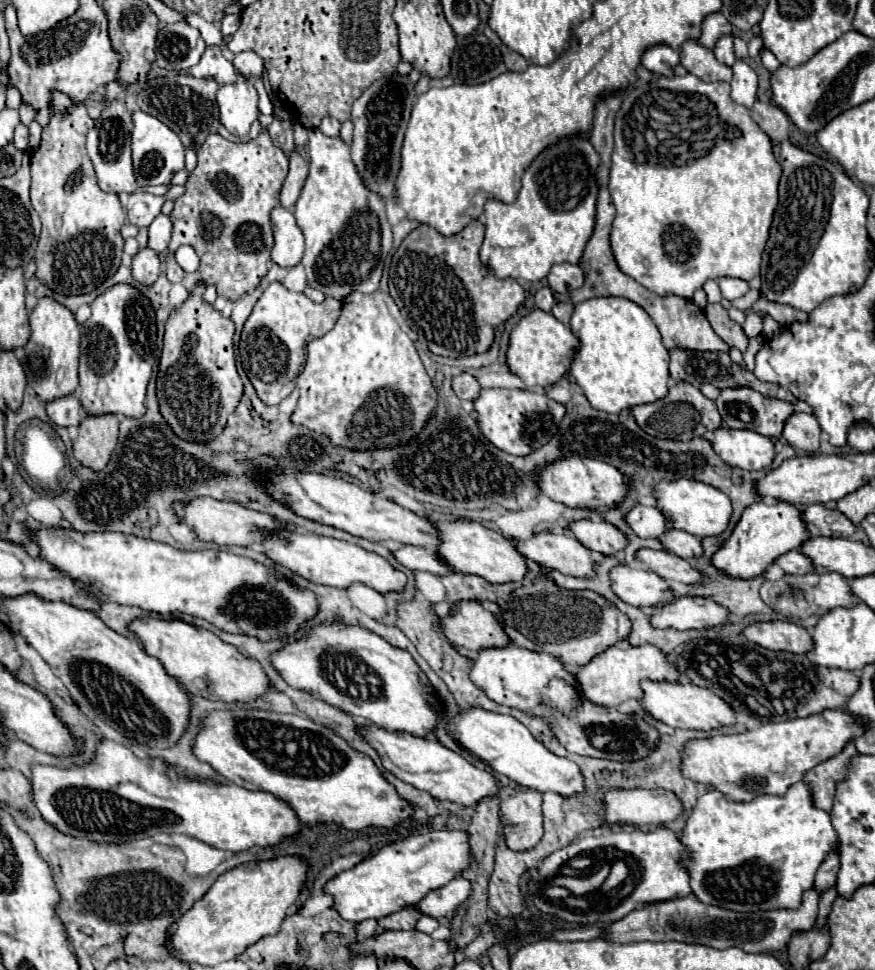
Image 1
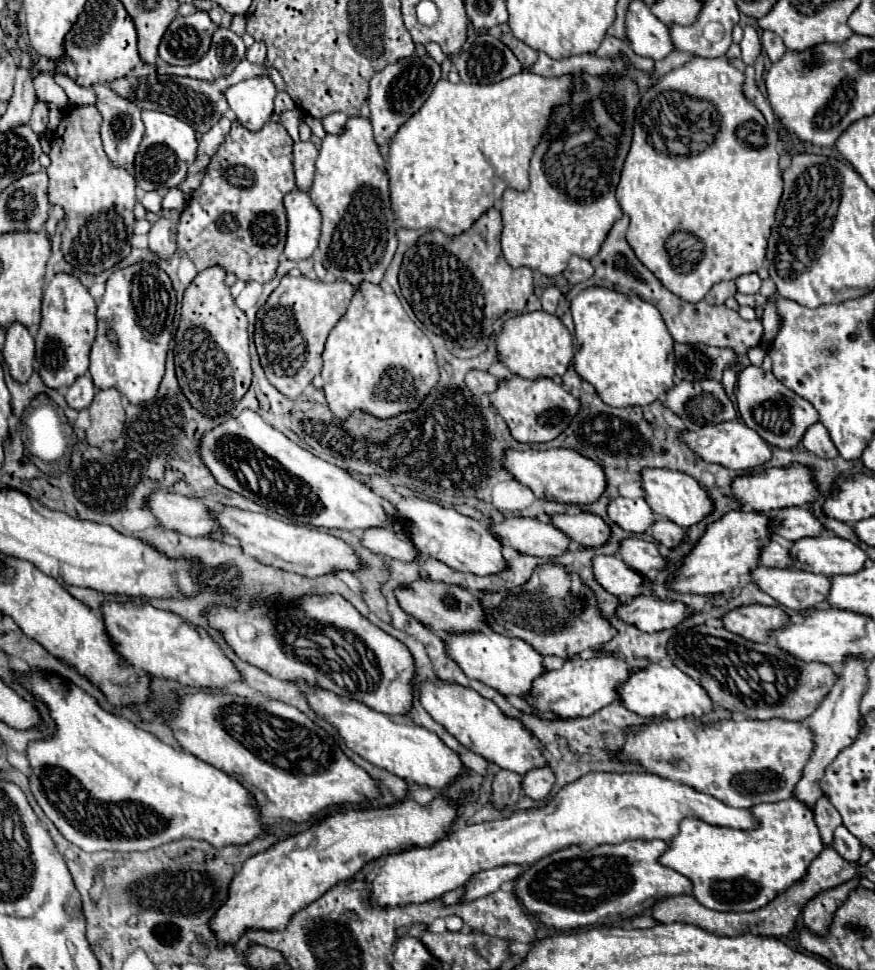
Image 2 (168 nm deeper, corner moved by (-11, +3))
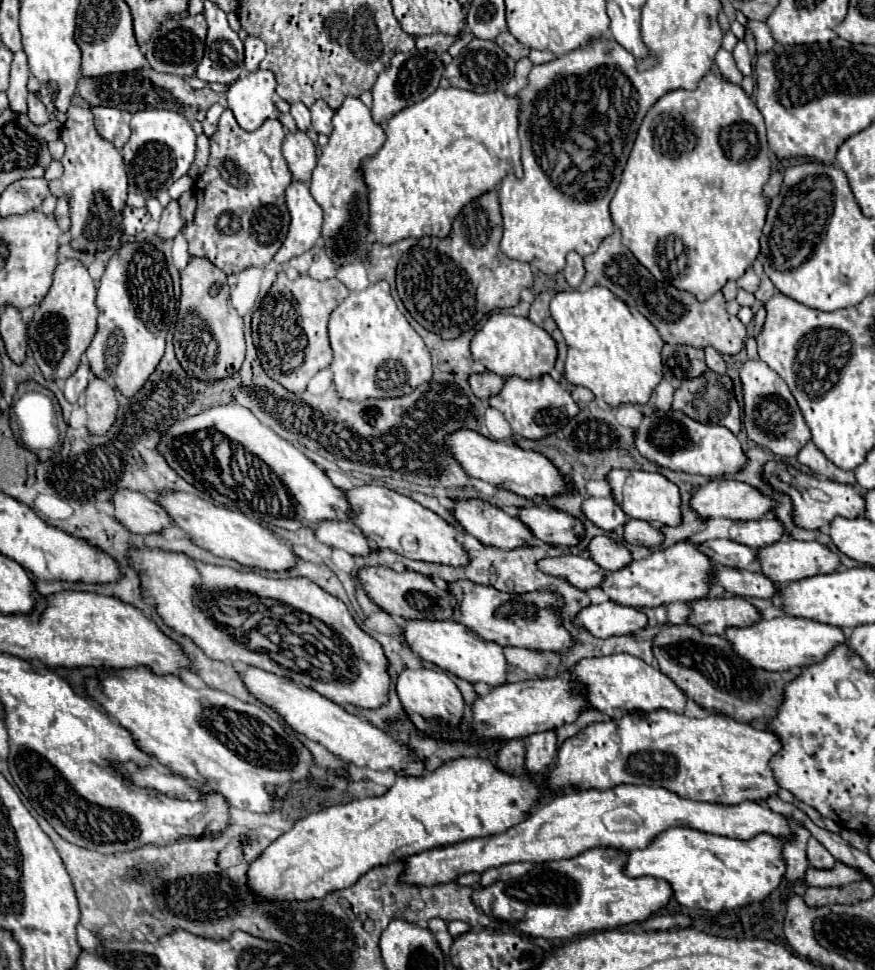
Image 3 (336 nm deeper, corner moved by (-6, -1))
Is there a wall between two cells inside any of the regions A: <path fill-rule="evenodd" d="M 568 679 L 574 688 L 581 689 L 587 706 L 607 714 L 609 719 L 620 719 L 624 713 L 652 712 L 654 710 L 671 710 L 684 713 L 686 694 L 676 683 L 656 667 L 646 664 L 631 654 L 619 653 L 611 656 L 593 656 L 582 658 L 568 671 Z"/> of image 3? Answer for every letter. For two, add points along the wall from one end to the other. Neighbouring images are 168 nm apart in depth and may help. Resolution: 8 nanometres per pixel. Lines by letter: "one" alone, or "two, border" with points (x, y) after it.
A: one

